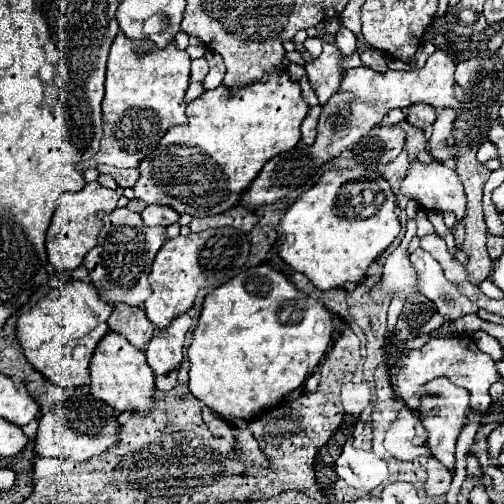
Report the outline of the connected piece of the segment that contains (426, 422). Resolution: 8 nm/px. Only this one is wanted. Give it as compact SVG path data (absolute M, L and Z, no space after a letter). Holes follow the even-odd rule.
M445 376L427 382L423 392L425 392L425 396L421 398L421 404L415 410L415 414L419 416L421 424L425 426L427 434L429 434L427 446L431 450L431 456L437 458L449 472L453 472L455 470L455 442L457 442L457 436L459 436L461 428L465 426L469 410L471 410L469 408L469 392L465 388L455 386ZM429 388L437 388L437 390L429 390Z

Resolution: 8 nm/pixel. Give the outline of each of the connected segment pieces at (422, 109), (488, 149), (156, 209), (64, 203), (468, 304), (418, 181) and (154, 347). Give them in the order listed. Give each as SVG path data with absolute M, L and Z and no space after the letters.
M413 104L413 106L407 108L407 118L405 120L411 126L423 130L423 128L431 126L435 122L435 118L437 118L437 112L435 112L433 106L429 106L429 104Z
M486 140L477 151L477 159L482 164L485 164L487 160L498 157L497 147L489 140Z
M147 206L141 218L147 226L171 226L179 220L179 214L169 206Z
M91 182L79 192L73 192L73 194L69 192L59 198L51 226L47 230L47 242L45 242L49 260L53 262L53 266L57 266L59 270L75 270L81 266L85 254L91 248L95 248L99 230L103 226L103 222L97 218L97 212L114 210L117 206L117 198L119 196L115 190L109 190L109 188L101 186L99 182Z
M415 250L411 254L411 264L419 278L419 292L437 306L437 312L441 316L445 316L447 320L453 322L455 318L459 318L463 314L471 314L471 312L479 310L477 304L473 304L469 298L461 296L457 286L451 284L443 276L441 264L429 252Z
M413 160L407 176L401 180L401 194L415 200L427 212L449 210L449 212L455 212L457 220L461 220L465 216L465 192L463 192L461 178L457 176L455 168L445 166L443 162L431 160L429 164L423 164L419 160Z
M181 314L173 324L165 330L155 330L153 340L149 342L145 356L155 372L155 376L163 376L169 372L175 372L181 366L183 360L183 344L185 344L185 334L191 326L189 314Z

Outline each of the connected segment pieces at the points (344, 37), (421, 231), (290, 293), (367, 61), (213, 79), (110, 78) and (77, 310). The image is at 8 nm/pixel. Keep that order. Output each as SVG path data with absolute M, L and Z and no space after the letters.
M343 26L343 28L339 28L339 32L335 34L335 44L339 46L341 54L351 54L351 52L355 52L355 44L357 44L357 42L355 42L355 34Z
M419 210L419 212L417 212L415 222L417 222L417 234L419 234L419 236L425 236L425 234L433 232L433 226L431 226L431 222L427 220L427 214L425 214L423 210Z
M267 264L249 268L205 296L201 318L187 350L191 362L189 390L197 400L223 418L253 418L275 406L285 394L297 390L311 376L313 368L329 348L331 334L331 314L317 298L297 290L293 282Z
M367 42L357 44L357 54L361 56L361 60L363 60L363 64L367 68L377 70L377 72L385 72L387 70L387 56L381 50L371 48Z
M207 50L205 60L209 62L209 74L207 74L205 80L203 80L203 86L205 86L205 90L213 90L213 88L221 86L221 82L223 82L225 64L223 64L221 56L219 56L217 52L213 52L213 50Z
M123 32L117 34L115 42L111 44L109 62L107 62L107 80L105 80L105 98L103 98L103 138L101 138L101 150L85 160L79 162L75 168L79 172L87 168L95 168L99 164L109 164L117 168L137 168L139 162L149 156L163 134L175 126L185 124L185 90L189 86L189 54L185 50L179 50L175 44L167 44L163 50L157 48L151 40L131 40Z
M67 282L63 288L53 290L47 298L43 298L35 308L21 314L17 320L17 338L21 342L23 354L27 356L29 364L41 372L45 378L53 380L61 388L79 388L89 384L89 360L93 356L93 350L101 342L101 338L109 332L107 320L113 312L113 306L99 300L97 288L93 288L91 282Z

